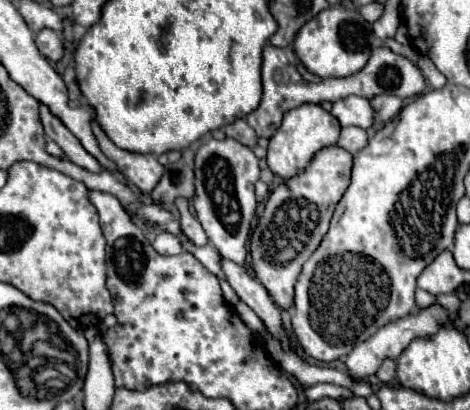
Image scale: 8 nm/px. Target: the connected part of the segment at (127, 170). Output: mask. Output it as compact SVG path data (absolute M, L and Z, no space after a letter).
M93 122L93 132L97 136L101 152L119 166L119 172L125 176L129 184L133 184L143 194L151 192L157 186L165 168L157 162L155 154L137 154L117 148L97 122Z

